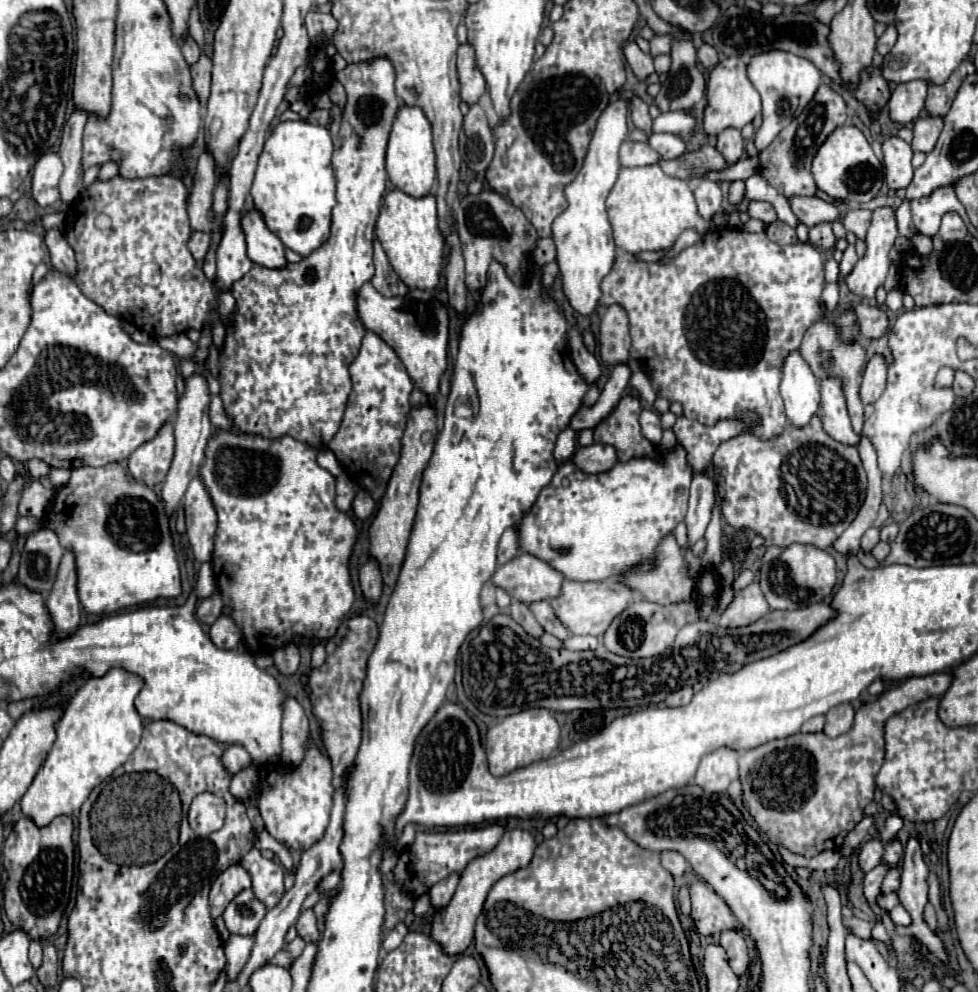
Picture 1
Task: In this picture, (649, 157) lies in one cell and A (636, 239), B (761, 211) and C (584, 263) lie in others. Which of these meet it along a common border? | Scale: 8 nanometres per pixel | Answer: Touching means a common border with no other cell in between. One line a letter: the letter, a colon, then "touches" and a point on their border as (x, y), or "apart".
A: touches (639, 166)
B: apart
C: touches (618, 153)

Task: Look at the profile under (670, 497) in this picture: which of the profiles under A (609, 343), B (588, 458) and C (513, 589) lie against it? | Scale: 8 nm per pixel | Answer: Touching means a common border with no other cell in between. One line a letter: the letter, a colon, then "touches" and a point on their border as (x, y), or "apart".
A: apart
B: touches (590, 473)
C: touches (544, 561)

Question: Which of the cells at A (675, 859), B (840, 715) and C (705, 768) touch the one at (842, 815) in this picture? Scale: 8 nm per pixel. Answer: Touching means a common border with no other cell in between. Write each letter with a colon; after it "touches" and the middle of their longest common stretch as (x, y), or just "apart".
A: apart
B: touches (845, 732)
C: touches (738, 767)

